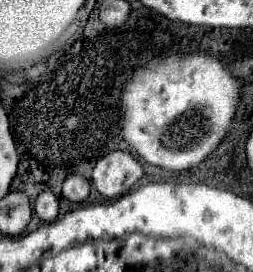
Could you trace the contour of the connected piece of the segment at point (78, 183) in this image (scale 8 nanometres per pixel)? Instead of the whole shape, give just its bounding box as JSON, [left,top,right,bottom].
[63,174,91,202]

